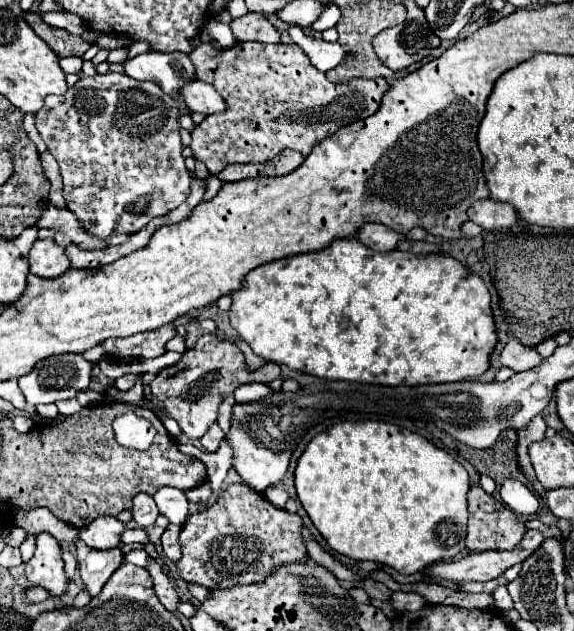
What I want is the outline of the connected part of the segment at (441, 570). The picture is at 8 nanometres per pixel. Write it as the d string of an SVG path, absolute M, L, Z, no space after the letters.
M527 530L523 542L515 550L509 552L479 552L467 554L455 562L437 562L423 570L423 576L433 582L453 582L463 584L471 580L491 580L501 576L509 566L523 562L529 554L533 554L543 542L543 534L539 530Z

